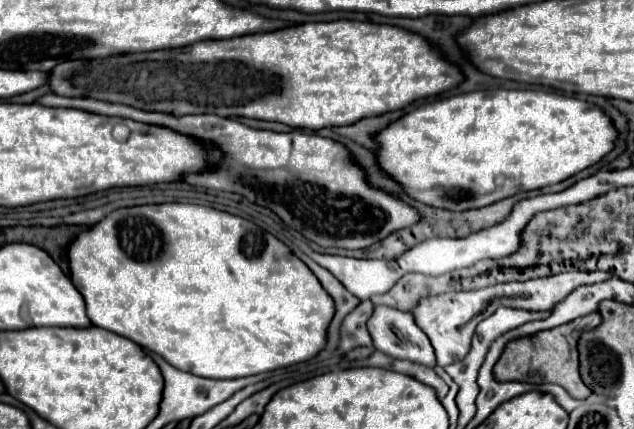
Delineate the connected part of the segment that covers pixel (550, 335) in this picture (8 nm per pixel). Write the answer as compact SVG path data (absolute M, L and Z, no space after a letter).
M592 312L588 316L576 318L574 322L568 322L564 326L556 326L550 330L536 332L532 336L516 338L506 344L500 360L494 366L496 380L520 380L520 382L532 382L532 384L544 384L554 382L560 384L570 396L574 398L586 398L590 396L588 386L582 382L578 372L578 338L584 330L592 330L602 322L602 316L598 312Z

